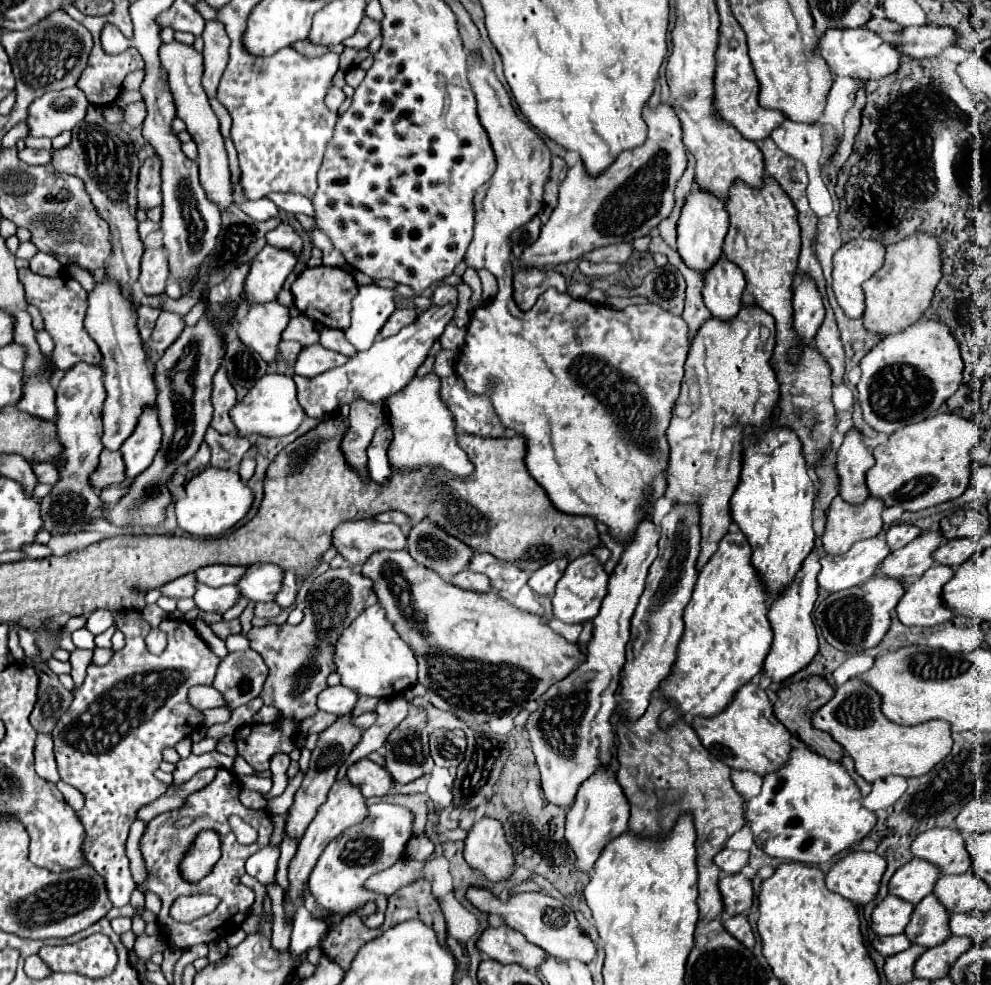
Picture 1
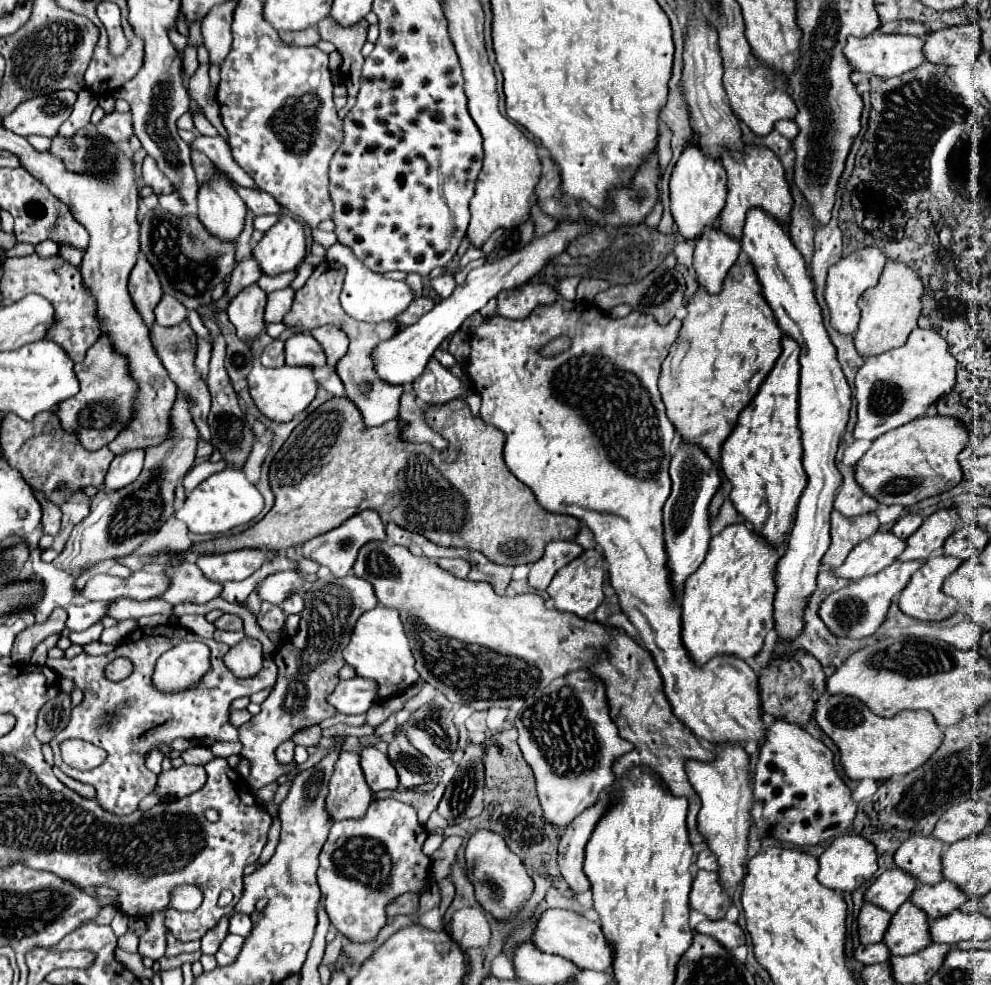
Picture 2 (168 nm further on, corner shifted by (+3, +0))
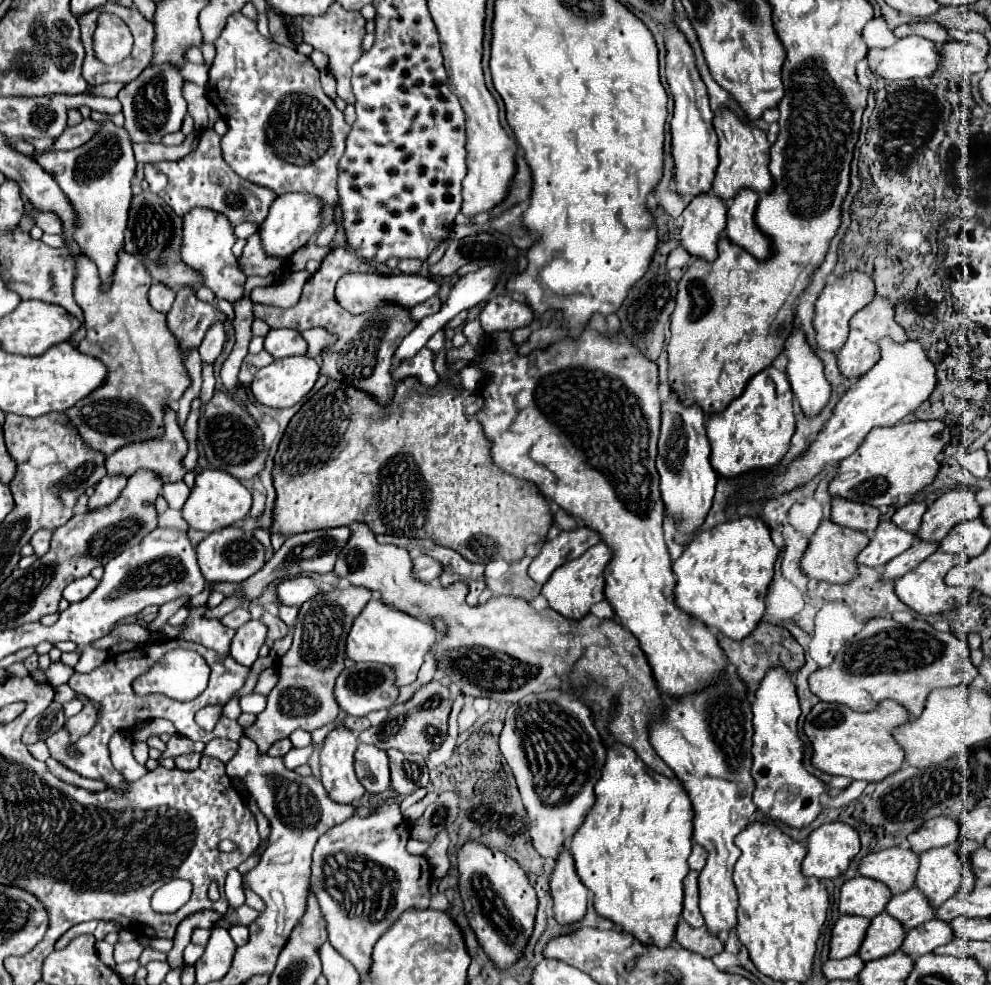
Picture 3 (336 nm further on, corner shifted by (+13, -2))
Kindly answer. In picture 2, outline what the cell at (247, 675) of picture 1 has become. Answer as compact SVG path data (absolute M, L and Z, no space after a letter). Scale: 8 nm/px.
M243 638L237 646L233 646L225 654L223 662L229 670L233 670L233 674L241 678L255 676L261 670L261 662L263 662L261 642L255 638Z

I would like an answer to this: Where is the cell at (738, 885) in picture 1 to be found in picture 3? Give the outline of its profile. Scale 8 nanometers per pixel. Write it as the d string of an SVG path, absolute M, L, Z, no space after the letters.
M691 870L691 872L685 876L683 918L685 918L693 928L705 926L705 920L703 920L701 910L699 910L699 888L697 888L697 876L699 876L699 872L695 872L695 870Z

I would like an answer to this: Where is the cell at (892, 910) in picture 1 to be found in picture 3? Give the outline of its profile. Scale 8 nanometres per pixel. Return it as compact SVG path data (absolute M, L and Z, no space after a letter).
M843 914L837 924L833 926L833 936L831 936L831 958L847 958L851 954L859 952L859 944L863 944L867 928L871 920L863 916L849 916Z

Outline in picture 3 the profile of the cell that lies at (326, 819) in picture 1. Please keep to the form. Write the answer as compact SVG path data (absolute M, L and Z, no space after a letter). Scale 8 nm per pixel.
M343 728L333 730L321 748L321 782L329 798L339 804L357 804L365 794L365 788L353 770L357 746L357 736Z

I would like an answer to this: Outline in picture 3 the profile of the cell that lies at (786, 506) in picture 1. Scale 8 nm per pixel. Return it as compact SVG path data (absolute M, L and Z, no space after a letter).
M769 366L749 380L745 392L725 412L707 420L711 442L711 466L721 478L737 478L751 470L775 470L789 450L795 432L795 408L789 378L783 370Z

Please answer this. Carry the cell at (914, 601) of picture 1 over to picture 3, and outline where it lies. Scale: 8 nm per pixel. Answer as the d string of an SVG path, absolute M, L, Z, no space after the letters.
M937 550L923 564L919 564L915 570L907 572L905 576L901 576L895 582L897 598L921 616L935 616L935 614L943 614L943 612L951 612L955 608L961 608L967 602L969 590L967 588L949 588L943 582L945 574L955 566L955 562L957 562L957 558L953 554L945 554L945 552Z

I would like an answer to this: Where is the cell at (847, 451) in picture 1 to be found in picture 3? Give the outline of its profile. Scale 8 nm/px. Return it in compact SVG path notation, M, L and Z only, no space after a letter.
M831 496L831 520L839 526L873 532L879 524L879 516L879 510L873 506Z

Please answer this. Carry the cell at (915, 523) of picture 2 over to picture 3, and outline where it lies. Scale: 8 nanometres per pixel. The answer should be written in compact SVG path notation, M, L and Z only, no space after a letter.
M909 502L893 514L893 522L905 532L915 532L921 524L921 516L923 516L925 508L927 508L927 504L923 504L923 502Z

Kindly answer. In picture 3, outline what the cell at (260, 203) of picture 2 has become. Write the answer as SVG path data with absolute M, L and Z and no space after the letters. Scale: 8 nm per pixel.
M209 130L201 134L197 150L193 150L185 158L175 160L175 162L153 162L153 166L169 178L167 186L159 192L159 198L163 198L175 210L177 216L185 216L191 208L203 206L203 208L211 208L215 212L225 214L233 226L241 222L261 224L267 216L271 202L277 196L275 192L263 186L255 186L247 180L241 180L241 186L239 186L239 176L231 172L231 168L227 168L221 156L219 140L221 138L215 134L215 130Z

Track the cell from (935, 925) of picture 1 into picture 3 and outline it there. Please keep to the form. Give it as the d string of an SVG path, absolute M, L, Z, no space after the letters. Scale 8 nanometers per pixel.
M881 912L871 920L871 926L865 934L865 940L861 944L861 956L863 960L875 960L893 954L895 950L901 948L903 940L907 936L907 930L887 912Z

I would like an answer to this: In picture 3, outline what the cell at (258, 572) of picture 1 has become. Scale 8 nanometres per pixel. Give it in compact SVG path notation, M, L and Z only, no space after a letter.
M295 576L295 578L283 580L275 592L277 592L277 598L281 600L281 604L301 606L303 602L311 600L311 596L315 596L319 592L319 588L313 584L313 580L309 576Z

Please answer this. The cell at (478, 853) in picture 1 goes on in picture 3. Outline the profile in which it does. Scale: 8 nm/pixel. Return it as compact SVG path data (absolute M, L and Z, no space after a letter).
M469 840L457 854L459 894L465 904L465 914L485 954L497 968L507 968L519 960L531 932L537 910L537 896L521 866L499 850Z

